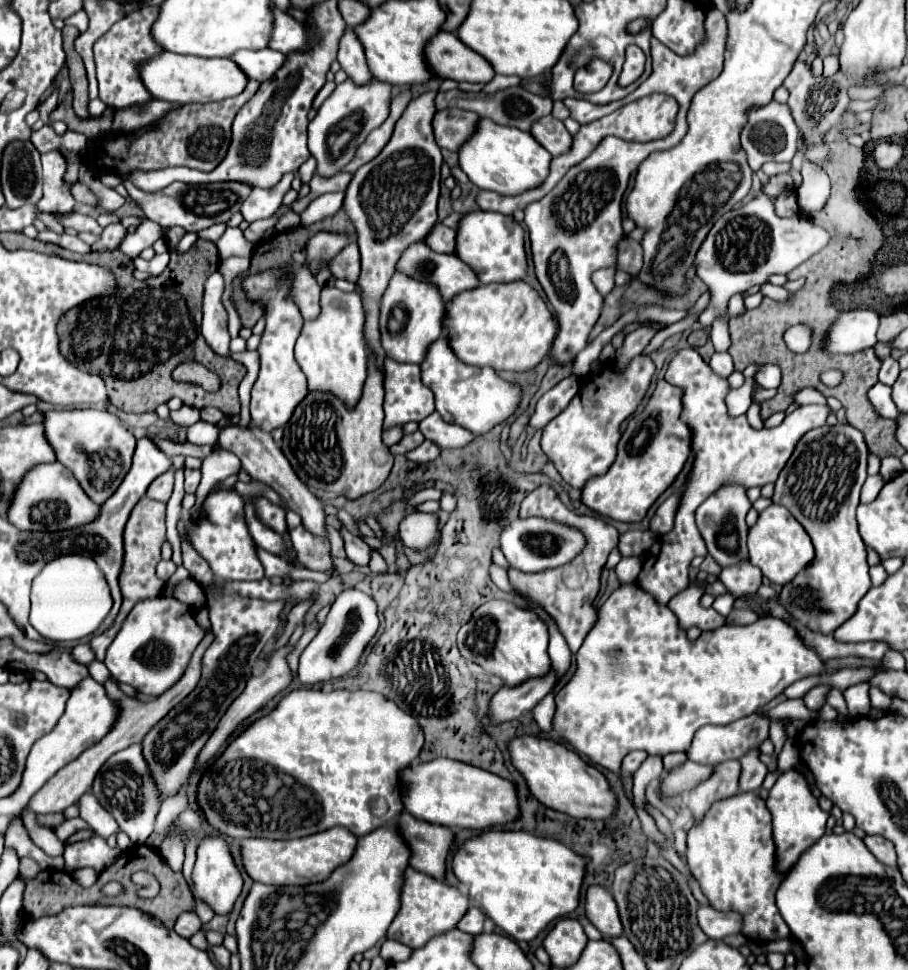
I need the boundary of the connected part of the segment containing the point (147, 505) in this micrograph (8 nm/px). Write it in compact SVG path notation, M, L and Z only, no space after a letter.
M142 497L138 501L138 505L130 513L130 519L128 519L126 531L124 531L124 565L122 565L122 575L120 575L120 589L122 589L124 601L122 601L122 607L120 607L120 613L118 613L118 617L114 621L114 625L108 631L104 631L102 635L92 637L92 641L90 641L90 645L92 645L98 661L104 661L104 655L106 655L108 645L114 641L116 633L122 627L122 621L132 611L132 607L138 601L142 601L142 599L158 597L160 591L162 591L162 587L164 587L164 581L160 581L156 577L156 565L160 561L160 547L166 541L164 511L166 511L166 503L158 503L158 501L152 501L152 499Z

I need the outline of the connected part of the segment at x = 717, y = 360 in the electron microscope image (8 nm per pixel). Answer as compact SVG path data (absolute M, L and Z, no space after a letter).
M714 353L710 359L710 367L716 375L722 375L722 377L730 377L730 373L734 371L732 357L728 353Z

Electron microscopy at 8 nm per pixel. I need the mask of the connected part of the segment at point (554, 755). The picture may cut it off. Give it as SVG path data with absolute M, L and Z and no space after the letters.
M514 737L510 743L510 755L514 767L524 775L532 795L546 807L566 813L576 819L606 821L618 809L618 797L610 789L606 775L594 765L586 763L574 749L556 739L540 737Z

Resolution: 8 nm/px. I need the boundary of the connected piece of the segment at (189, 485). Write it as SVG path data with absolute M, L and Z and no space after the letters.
M186 469L184 475L186 475L186 483L184 483L186 493L196 493L196 489L198 489L198 485L200 485L200 477L202 477L200 471L198 471L198 469L196 469L196 471Z

